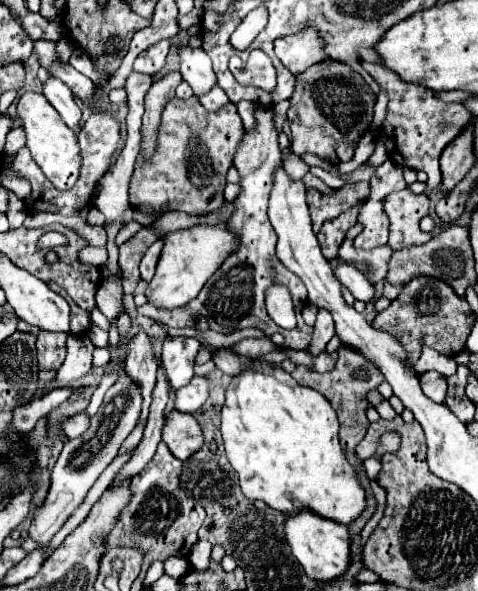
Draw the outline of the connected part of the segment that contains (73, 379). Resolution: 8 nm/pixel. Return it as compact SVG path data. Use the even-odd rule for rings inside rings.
M68 336L68 354L66 354L66 360L64 364L56 370L56 376L54 380L50 380L50 388L44 390L44 394L48 394L50 390L54 388L76 388L80 386L80 380L90 372L92 368L92 342L88 336Z

